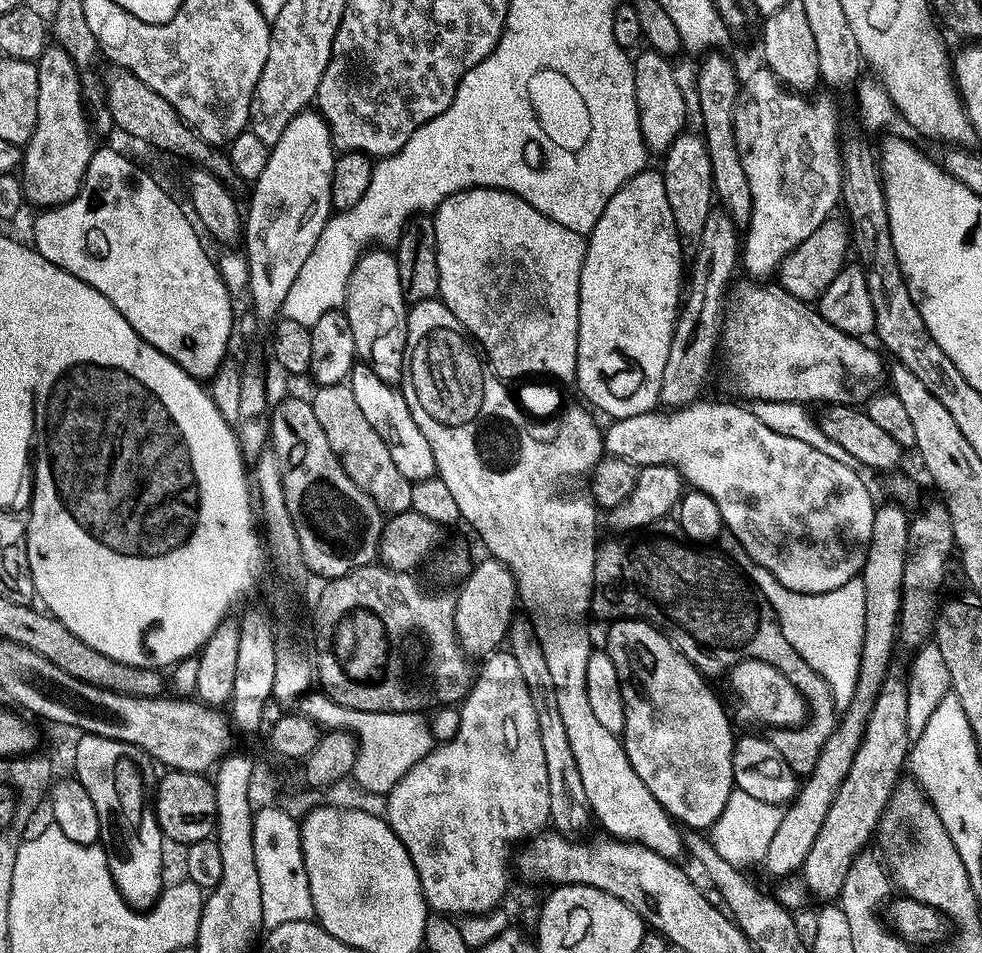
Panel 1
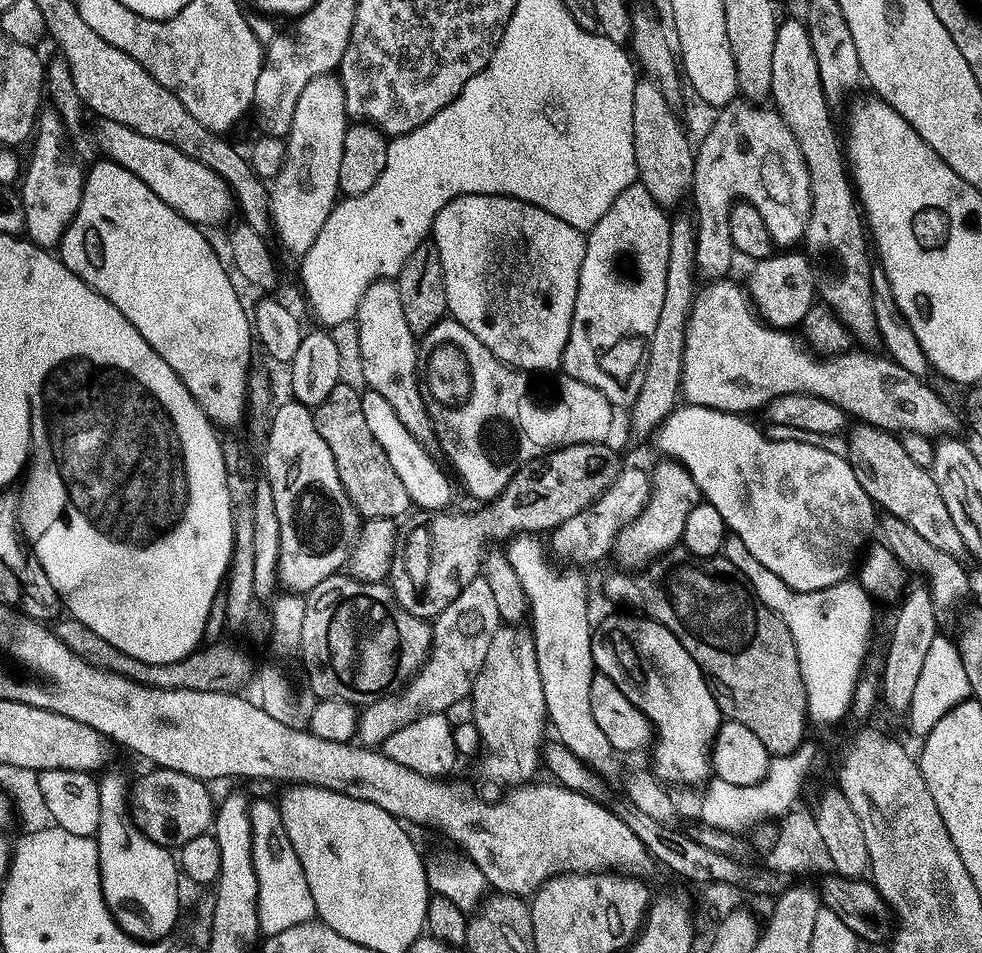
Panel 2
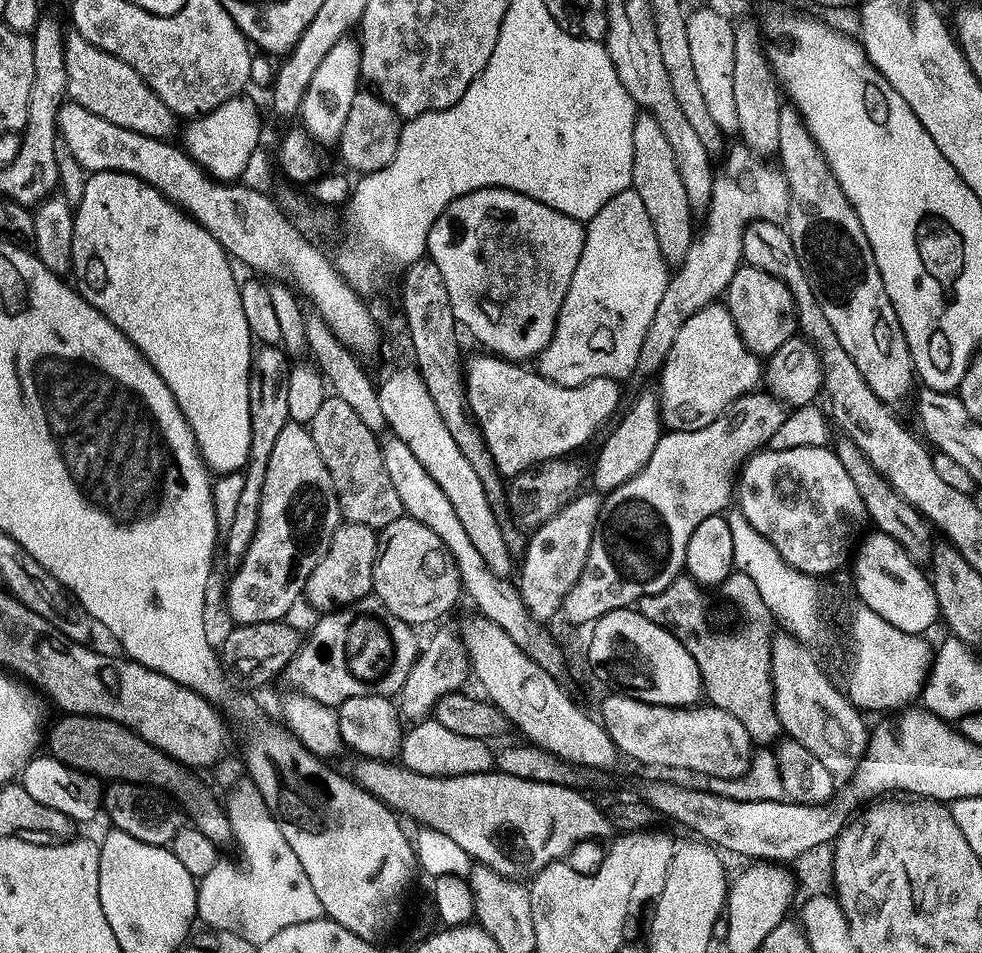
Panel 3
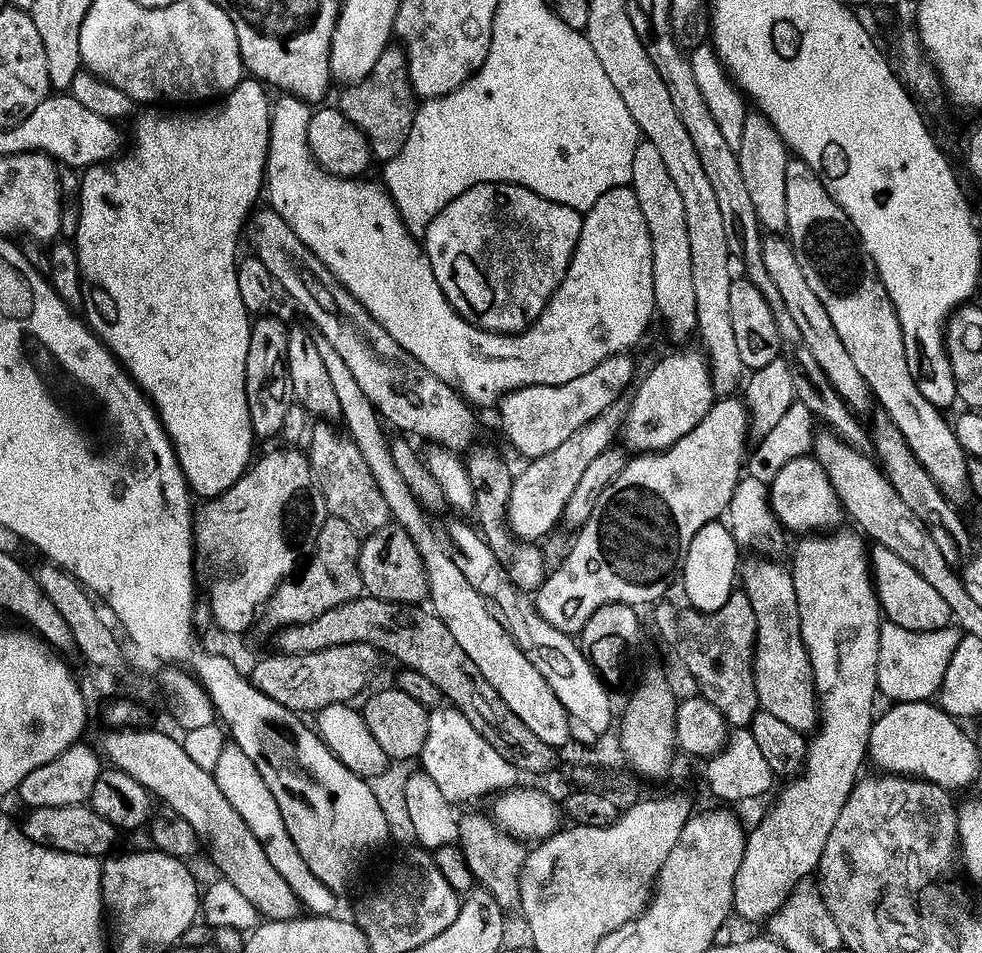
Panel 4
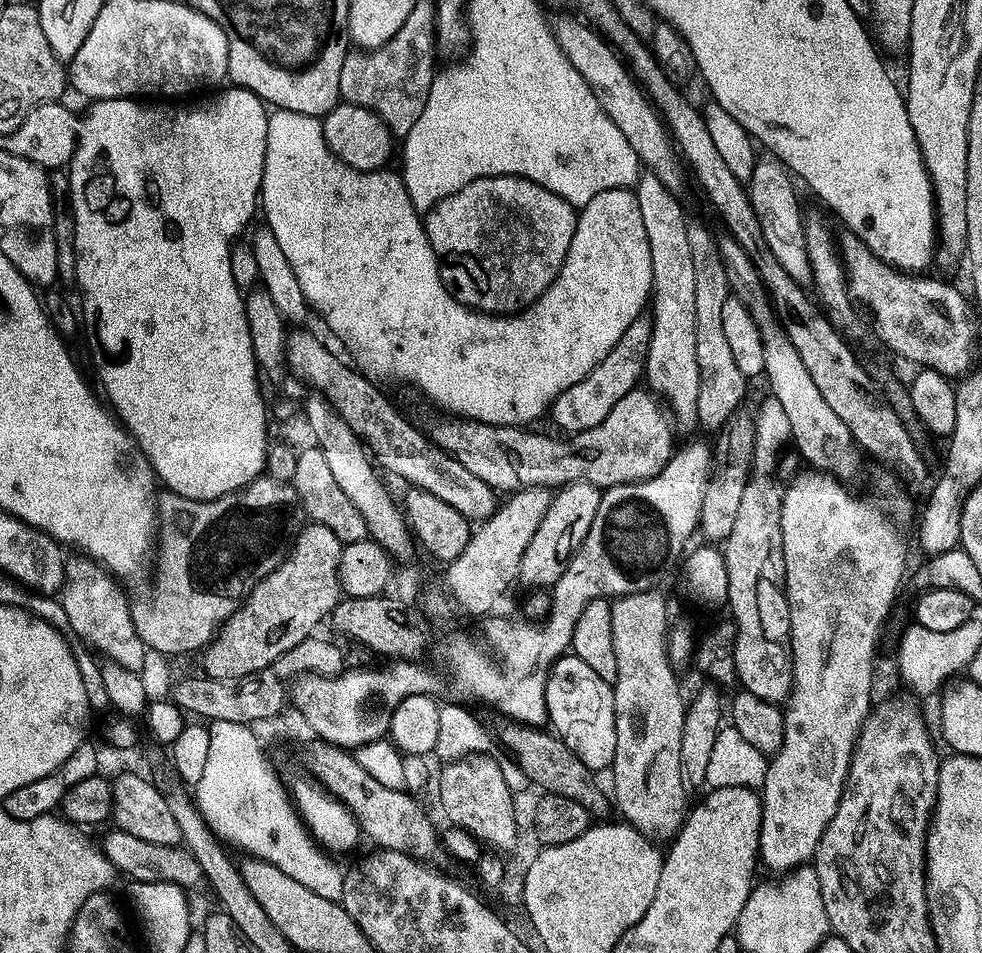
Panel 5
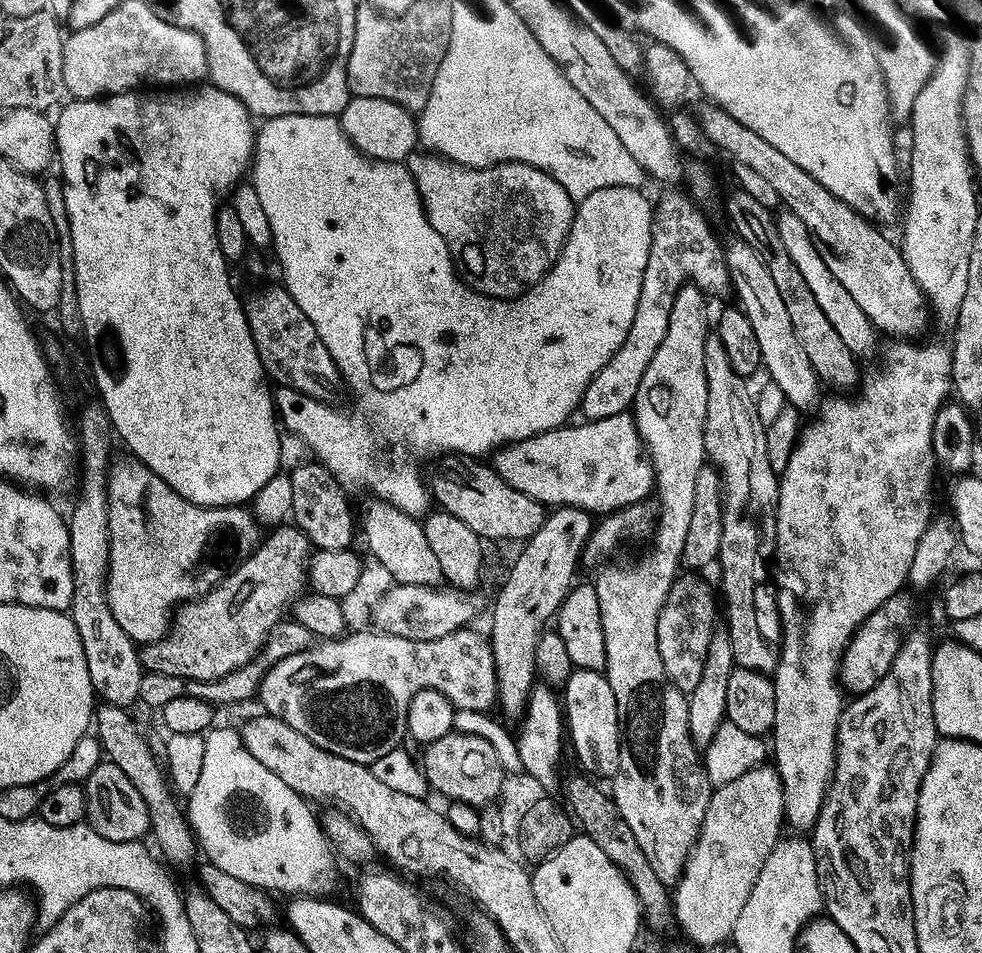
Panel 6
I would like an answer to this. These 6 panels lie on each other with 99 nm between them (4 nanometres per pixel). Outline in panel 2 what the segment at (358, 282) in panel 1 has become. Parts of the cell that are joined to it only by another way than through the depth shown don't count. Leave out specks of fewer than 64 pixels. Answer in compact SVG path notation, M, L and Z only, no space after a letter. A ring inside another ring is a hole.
M391 279L376 280L362 294L360 305L356 308L356 348L360 351L360 372L364 375L367 387L382 394L390 402L394 414L398 414L402 426L414 434L414 438L423 446L431 449L436 444L436 435L432 429L432 420L428 417L428 406L425 393L422 391L422 380L416 377L417 337L402 314L402 302L398 290Z

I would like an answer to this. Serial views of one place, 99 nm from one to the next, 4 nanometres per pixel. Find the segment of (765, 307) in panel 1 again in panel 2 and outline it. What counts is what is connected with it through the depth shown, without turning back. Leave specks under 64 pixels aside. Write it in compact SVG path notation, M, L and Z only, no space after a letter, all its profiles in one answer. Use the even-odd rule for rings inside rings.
M721 278L704 285L692 300L692 312L684 334L684 357L680 374L680 391L683 399L690 404L706 406L723 412L737 414L751 413L751 408L763 409L774 398L782 394L806 392L818 398L834 402L849 417L873 424L893 434L913 432L929 438L941 434L952 434L956 428L956 412L931 388L927 379L902 370L887 355L875 356L872 352L845 350L839 354L828 354L817 358L806 347L799 335L783 328L774 328L764 323L754 311L754 305L745 289L740 288L732 278Z

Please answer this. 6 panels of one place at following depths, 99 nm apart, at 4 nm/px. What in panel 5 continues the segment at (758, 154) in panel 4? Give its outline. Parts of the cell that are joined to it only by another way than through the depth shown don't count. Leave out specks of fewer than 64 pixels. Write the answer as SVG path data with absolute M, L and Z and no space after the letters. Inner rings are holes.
M774 158L767 159L759 159L751 172L746 184L748 198L758 217L758 224L762 226L763 238L770 252L778 259L778 264L786 270L786 274L806 288L811 285L812 268L805 248L804 214L800 210L796 192L792 188L794 182L787 168Z

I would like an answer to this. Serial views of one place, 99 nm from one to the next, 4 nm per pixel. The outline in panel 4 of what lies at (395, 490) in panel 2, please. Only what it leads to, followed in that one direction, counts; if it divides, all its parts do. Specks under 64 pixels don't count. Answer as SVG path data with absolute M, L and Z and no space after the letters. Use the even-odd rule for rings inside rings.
M331 423L311 425L306 455L329 513L342 518L342 522L349 524L358 534L382 530L390 524L392 515L386 506L386 498L382 498L382 490L378 490L378 482L374 482L374 474L370 474L370 466L366 466L356 443L343 435L340 437L328 424Z

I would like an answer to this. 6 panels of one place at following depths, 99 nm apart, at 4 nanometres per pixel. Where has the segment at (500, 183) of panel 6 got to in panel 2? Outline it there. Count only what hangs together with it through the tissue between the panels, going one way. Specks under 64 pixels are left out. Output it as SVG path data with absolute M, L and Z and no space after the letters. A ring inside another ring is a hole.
M470 194L469 196L454 198L446 206L442 206L442 210L432 221L430 240L431 243L435 244L438 250L438 258L442 262L446 302L451 319L458 321L462 326L466 326L466 330L470 330L470 334L474 334L474 338L478 338L478 342L482 342L482 346L486 346L486 350L490 350L502 364L507 364L510 368L533 374L532 372L540 372L543 368L559 369L561 367L564 347L570 334L570 322L576 305L582 258L586 258L585 233L574 230L574 226L562 222L562 218L554 218L554 214L546 214L546 210L542 210L538 206L530 206L521 200L515 200L509 196Z

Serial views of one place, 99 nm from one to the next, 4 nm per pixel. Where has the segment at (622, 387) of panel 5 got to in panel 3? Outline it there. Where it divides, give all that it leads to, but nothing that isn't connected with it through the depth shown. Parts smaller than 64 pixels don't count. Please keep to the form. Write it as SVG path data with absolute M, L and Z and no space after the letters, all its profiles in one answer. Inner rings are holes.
M495 354L467 357L463 365L464 390L468 394L468 411L484 435L486 446L492 455L494 466L505 478L513 478L556 457L567 457L575 448L580 448L592 434L608 419L617 415L620 404L621 385L610 378L590 378L590 382L563 388L550 382L539 371L528 369L511 360L505 360Z

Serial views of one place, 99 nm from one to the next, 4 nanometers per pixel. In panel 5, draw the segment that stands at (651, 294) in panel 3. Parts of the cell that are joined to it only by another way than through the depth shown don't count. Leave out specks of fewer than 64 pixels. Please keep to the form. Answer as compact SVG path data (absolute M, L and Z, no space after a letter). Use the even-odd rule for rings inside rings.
M276 110L268 117L268 141L266 142L266 162L264 163L264 173L262 174L262 186L260 187L259 203L262 205L262 216L266 219L266 226L274 234L274 238L278 238L278 246L282 246L282 254L286 254L286 258L290 262L290 266L294 270L294 274L298 278L298 286L302 288L302 294L308 299L309 309L313 313L316 312L322 319L328 323L328 328L341 340L343 347L356 348L356 355L360 356L360 364L364 364L364 368L368 368L368 372L380 372L380 376L387 376L390 382L397 380L409 380L412 384L417 384L434 403L440 408L445 408L445 413L451 414L456 418L467 418L469 420L481 420L484 424L510 424L513 426L528 426L531 420L536 420L540 415L549 411L552 401L558 398L558 394L562 394L570 386L574 386L574 382L582 382L582 378L586 378L586 374L590 374L590 370L594 370L594 366L598 366L598 362L602 362L602 358L606 358L606 354L610 354L610 350L614 350L614 342L618 342L618 338L622 338L622 334L626 334L626 330L630 327L630 322L634 322L645 311L646 305L649 303L652 294L652 263L650 262L650 242L646 242L646 226L642 226L642 214L638 211L638 202L636 201L635 191L628 188L615 188L614 190L606 190L602 194L598 194L594 198L590 198L590 202L579 209L576 217L576 229L574 230L574 238L570 242L570 250L566 254L564 264L560 268L560 272L554 278L554 282L546 289L535 302L528 305L523 312L509 314L507 316L497 316L482 312L474 308L468 308L465 304L460 304L446 290L446 286L440 280L440 262L435 250L430 246L428 235L424 229L424 221L421 213L410 202L410 198L404 189L403 179L399 175L396 176L389 170L381 170L378 172L363 172L362 170L354 170L346 162L342 162L335 154L326 146L326 138L324 137L324 127L321 121L314 116L306 114L298 114L290 110Z

